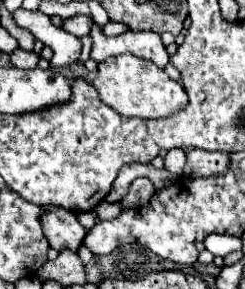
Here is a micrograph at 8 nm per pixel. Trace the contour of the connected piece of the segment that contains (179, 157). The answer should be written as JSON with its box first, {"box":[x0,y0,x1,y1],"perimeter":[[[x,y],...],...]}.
{"box":[164,149,186,175],"perimeter":[[[172,149],[166,153],[164,157],[164,167],[174,173],[174,175],[182,175],[182,169],[184,169],[184,163],[186,163],[186,153],[184,149]]]}

